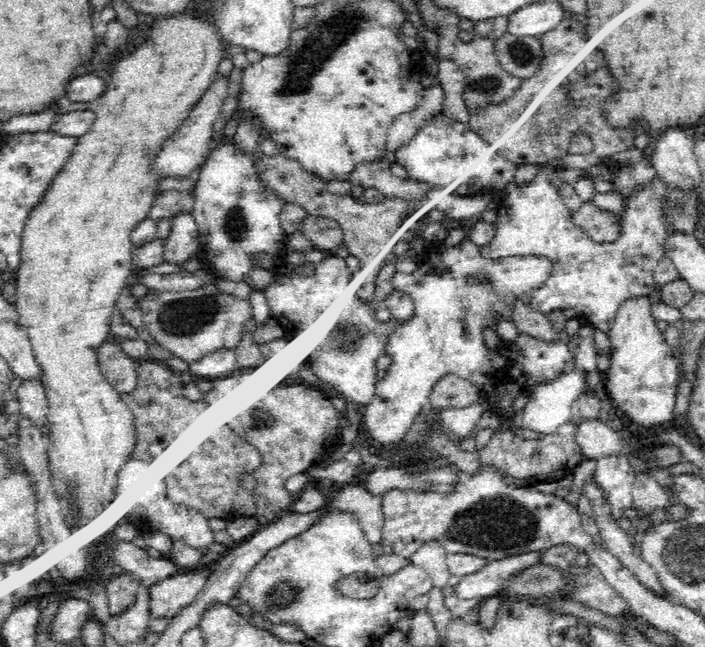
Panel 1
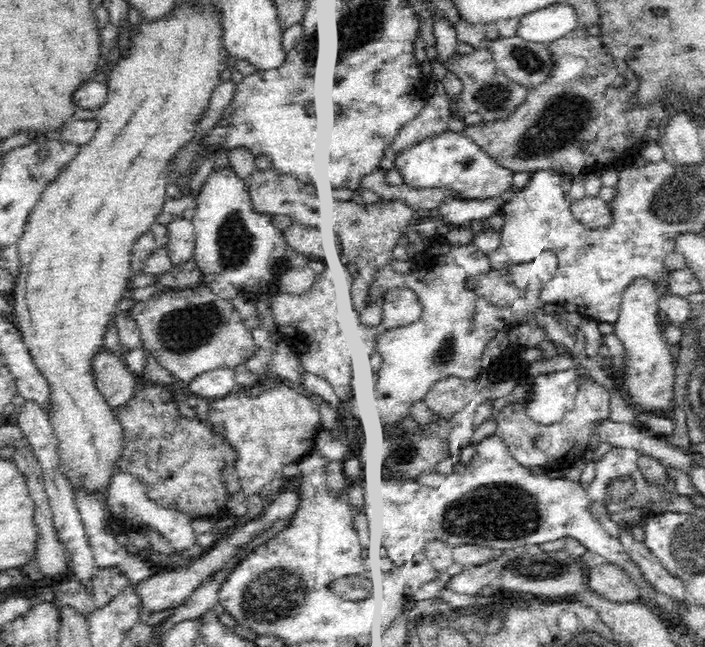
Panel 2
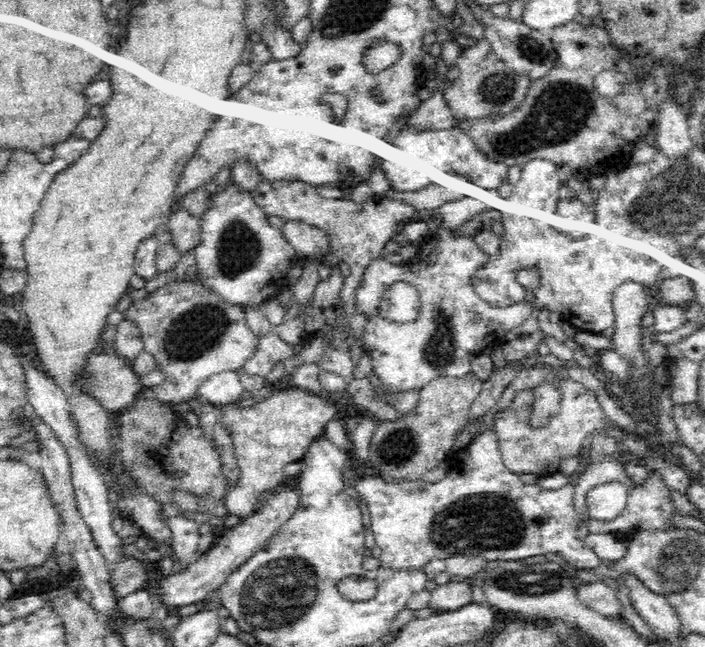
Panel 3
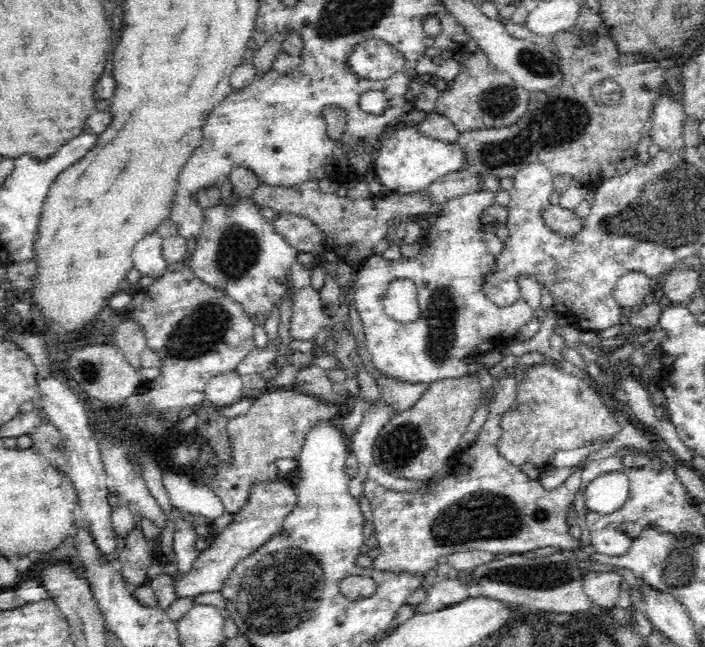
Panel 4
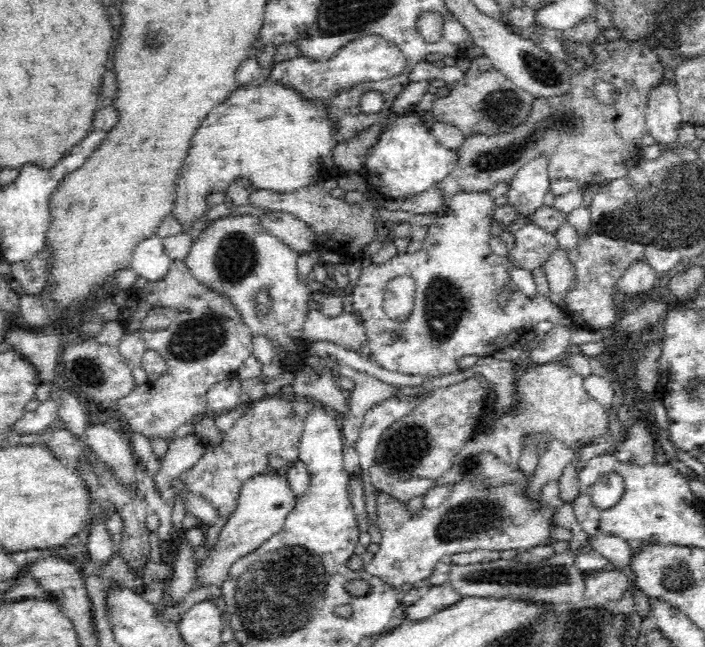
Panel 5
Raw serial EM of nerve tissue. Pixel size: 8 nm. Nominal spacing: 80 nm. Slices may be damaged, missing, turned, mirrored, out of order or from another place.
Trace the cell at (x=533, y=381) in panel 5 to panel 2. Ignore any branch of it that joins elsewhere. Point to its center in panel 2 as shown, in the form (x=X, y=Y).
(x=555, y=447)

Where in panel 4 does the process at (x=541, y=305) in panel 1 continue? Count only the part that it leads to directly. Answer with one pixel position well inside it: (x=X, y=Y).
(x=654, y=215)

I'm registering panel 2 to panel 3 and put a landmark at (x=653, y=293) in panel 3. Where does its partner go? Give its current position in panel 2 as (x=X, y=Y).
(x=662, y=285)

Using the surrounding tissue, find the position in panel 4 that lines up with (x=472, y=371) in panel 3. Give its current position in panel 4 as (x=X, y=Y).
(x=472, y=370)

